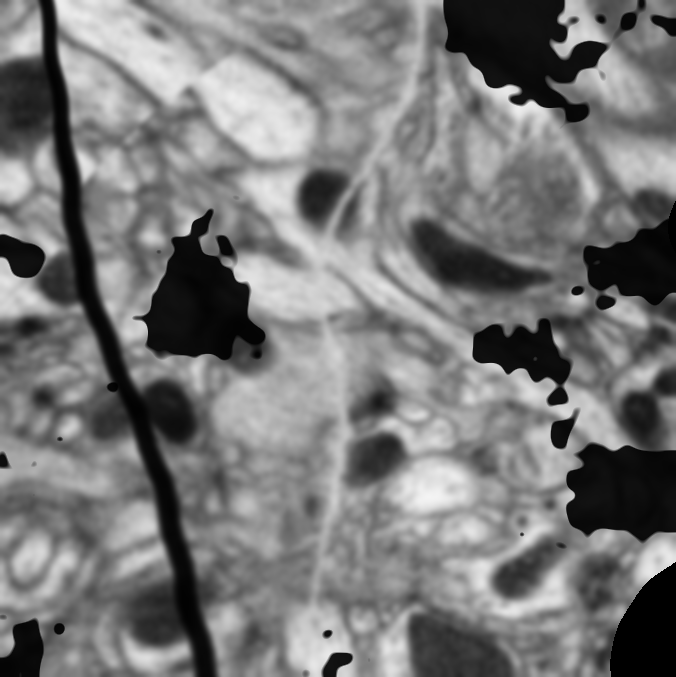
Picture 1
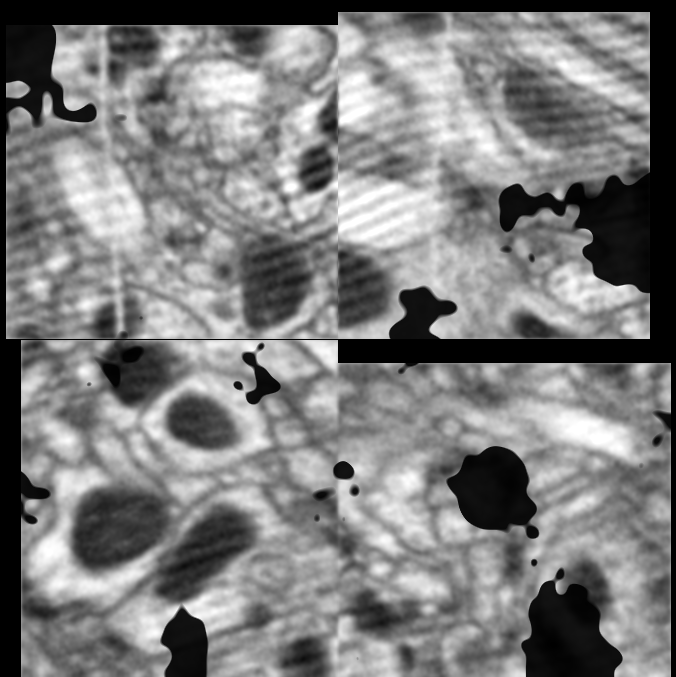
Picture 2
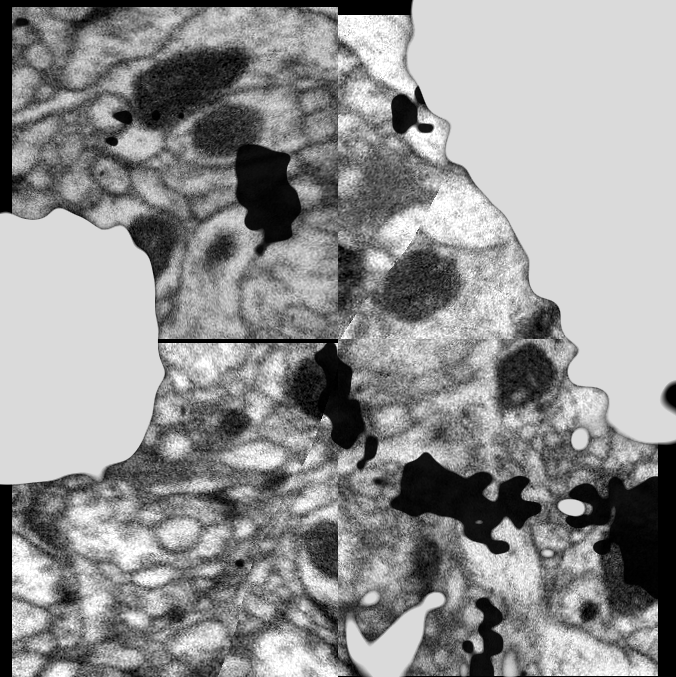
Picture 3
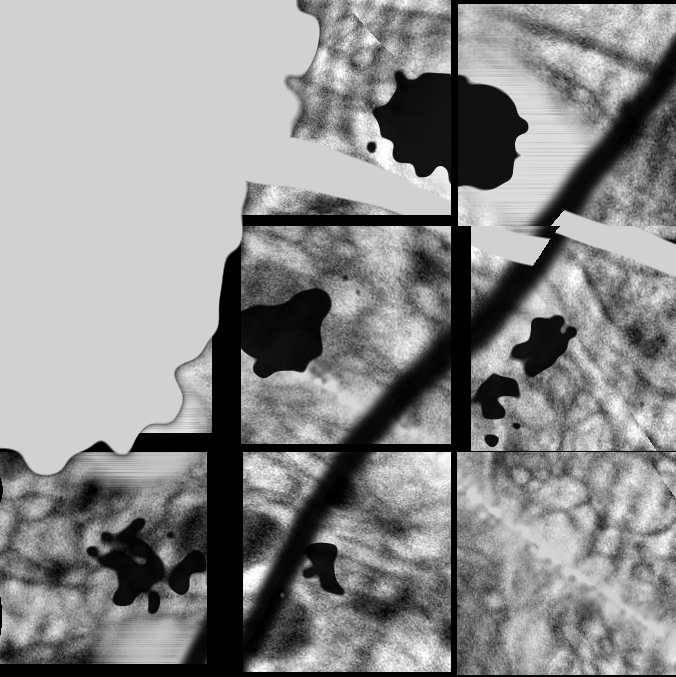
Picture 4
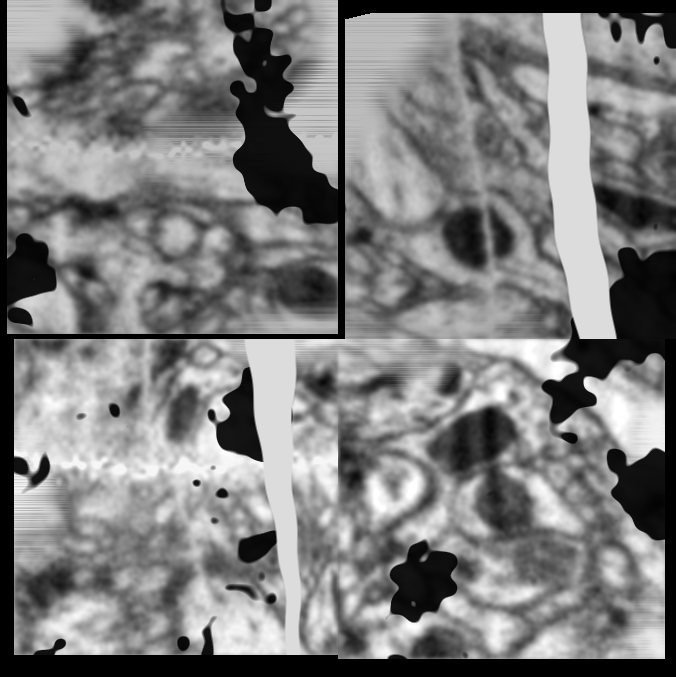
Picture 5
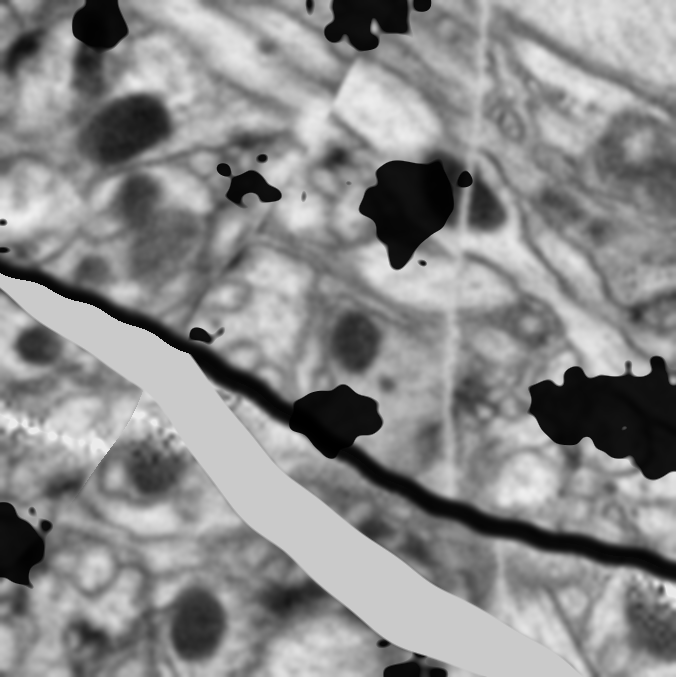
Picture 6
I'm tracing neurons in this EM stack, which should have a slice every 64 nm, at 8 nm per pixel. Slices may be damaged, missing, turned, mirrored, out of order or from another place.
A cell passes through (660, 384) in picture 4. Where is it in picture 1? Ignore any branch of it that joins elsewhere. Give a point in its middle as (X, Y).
(581, 366)

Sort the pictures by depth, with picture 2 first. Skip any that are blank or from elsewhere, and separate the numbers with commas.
2, 3, 1, 5, 6, 4

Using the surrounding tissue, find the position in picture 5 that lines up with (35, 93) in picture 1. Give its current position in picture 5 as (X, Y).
(474, 441)

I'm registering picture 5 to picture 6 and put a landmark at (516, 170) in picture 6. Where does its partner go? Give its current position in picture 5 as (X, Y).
(526, 193)

